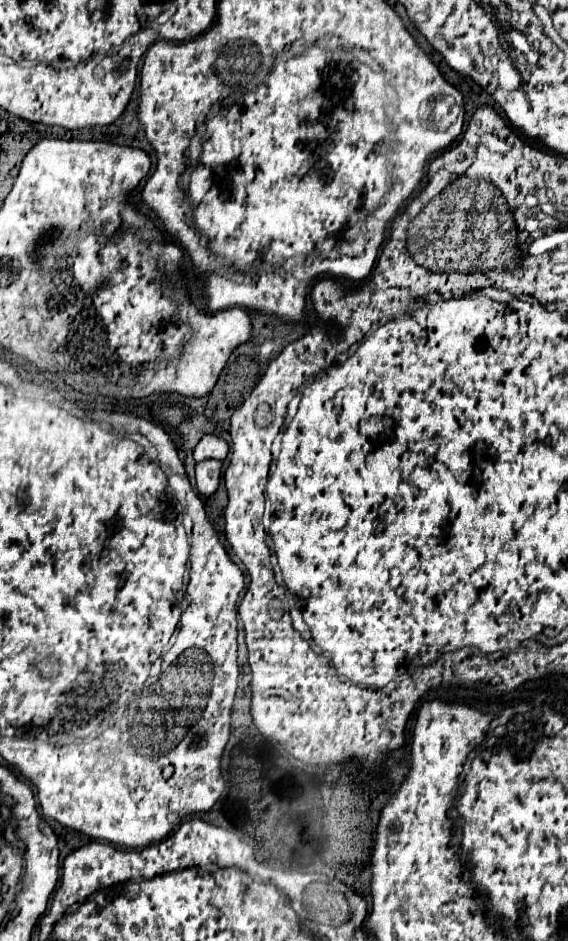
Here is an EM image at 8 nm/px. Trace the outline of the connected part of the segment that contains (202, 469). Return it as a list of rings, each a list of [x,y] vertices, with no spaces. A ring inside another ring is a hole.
[[[207,459],[207,461],[199,461],[195,465],[195,479],[197,479],[197,491],[205,497],[209,497],[217,485],[219,485],[219,475],[221,475],[221,461],[215,459]]]

